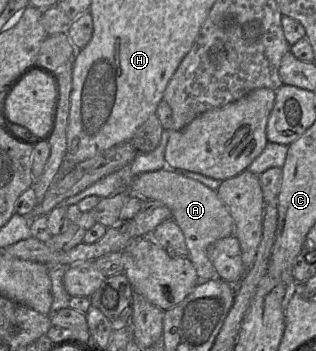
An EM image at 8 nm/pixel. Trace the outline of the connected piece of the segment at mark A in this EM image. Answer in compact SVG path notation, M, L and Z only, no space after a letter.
M161 169L135 176L130 183L129 193L144 200L158 200L165 204L184 234L189 251L188 258L193 263L199 280L219 278L208 257L207 249L214 241L234 235L235 225L217 191L192 178Z

